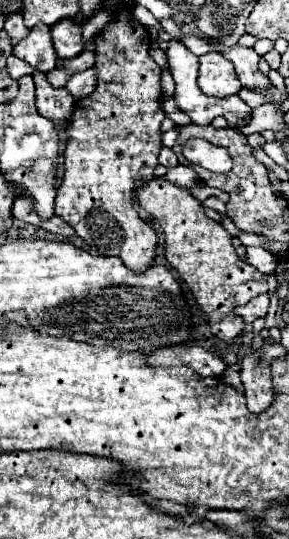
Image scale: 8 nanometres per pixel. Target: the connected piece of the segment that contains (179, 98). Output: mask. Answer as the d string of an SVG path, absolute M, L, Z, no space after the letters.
M169 41L167 61L169 61L169 69L171 69L173 79L175 79L175 95L173 95L175 103L181 111L185 111L191 117L191 123L209 125L217 115L225 115L227 111L241 111L241 113L251 115L251 107L239 95L229 95L227 99L213 99L209 95L203 95L203 91L199 91L199 85L197 85L197 69L199 69L197 55L193 55L181 41Z

